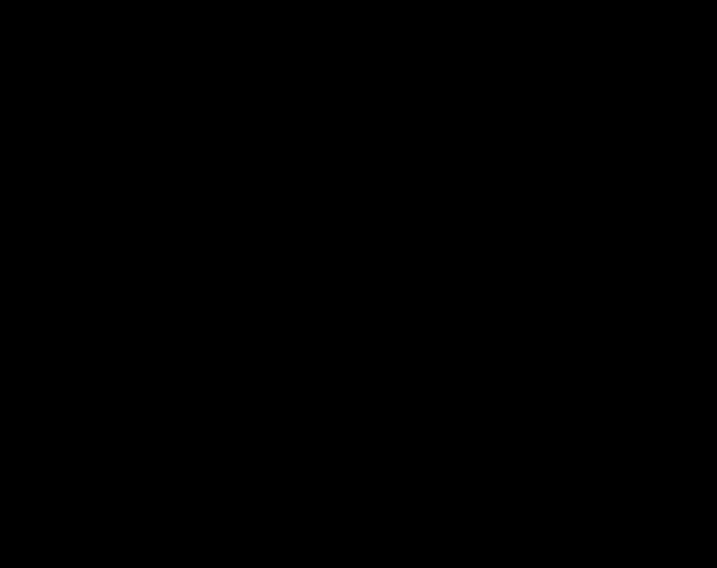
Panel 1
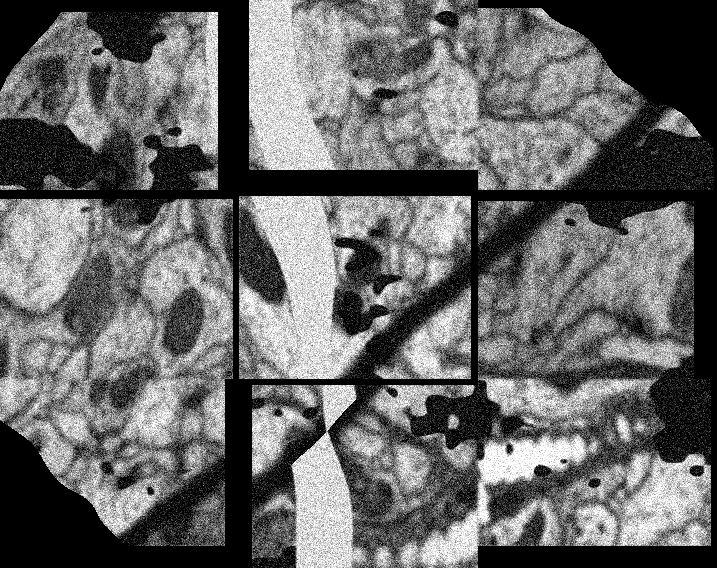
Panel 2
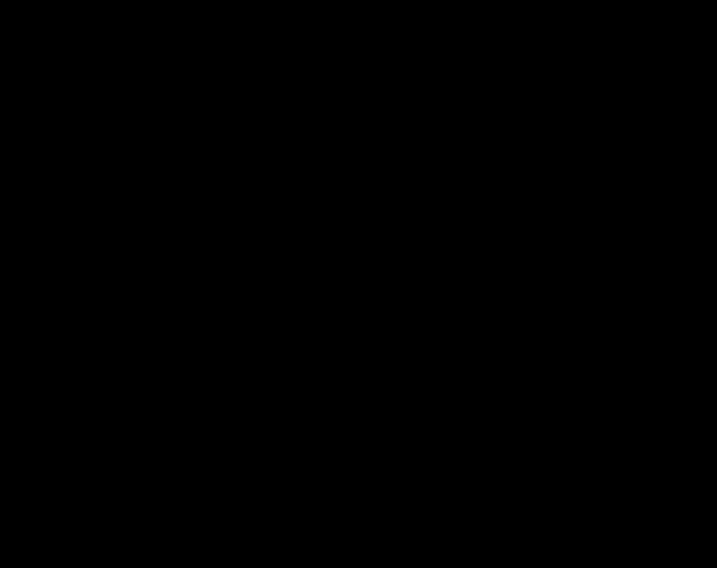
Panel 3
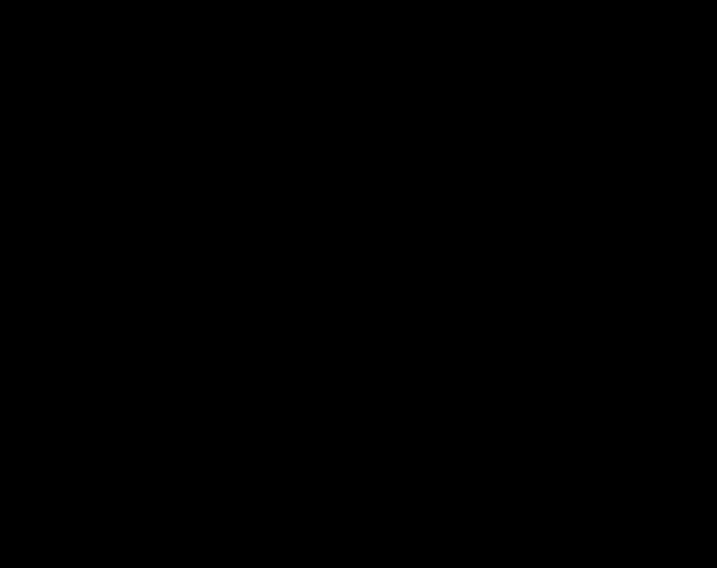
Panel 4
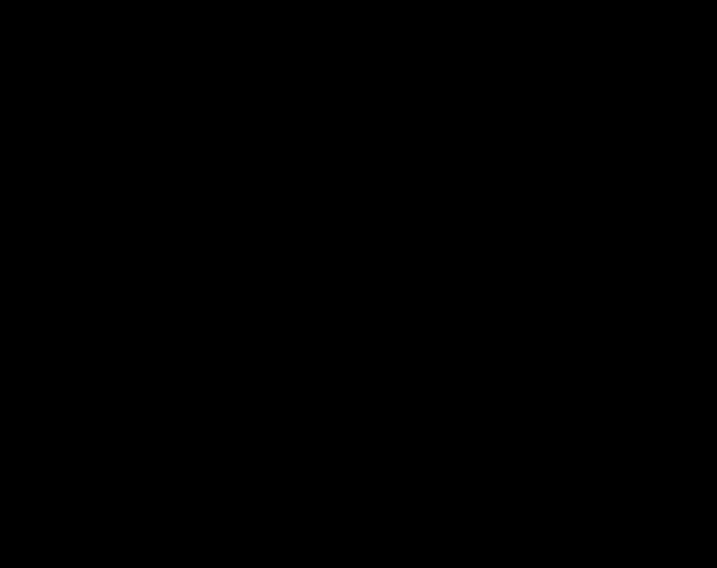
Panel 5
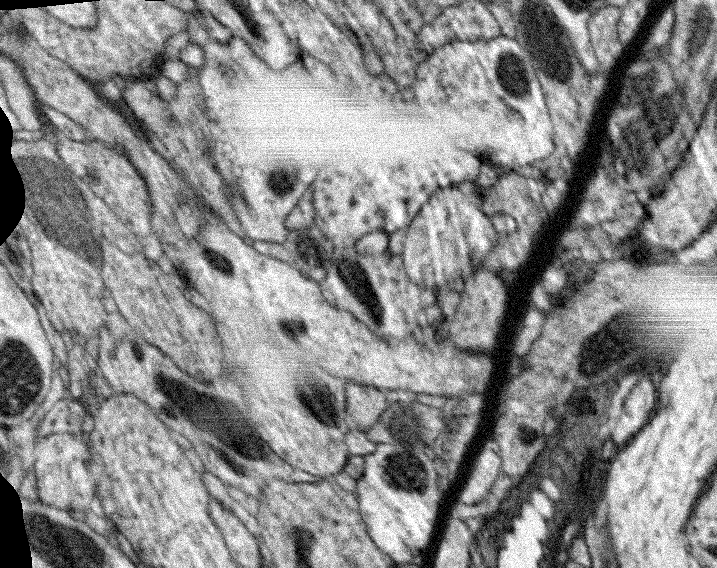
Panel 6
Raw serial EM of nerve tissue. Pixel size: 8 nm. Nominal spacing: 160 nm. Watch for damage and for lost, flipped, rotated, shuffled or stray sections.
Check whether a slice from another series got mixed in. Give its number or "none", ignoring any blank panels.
none

